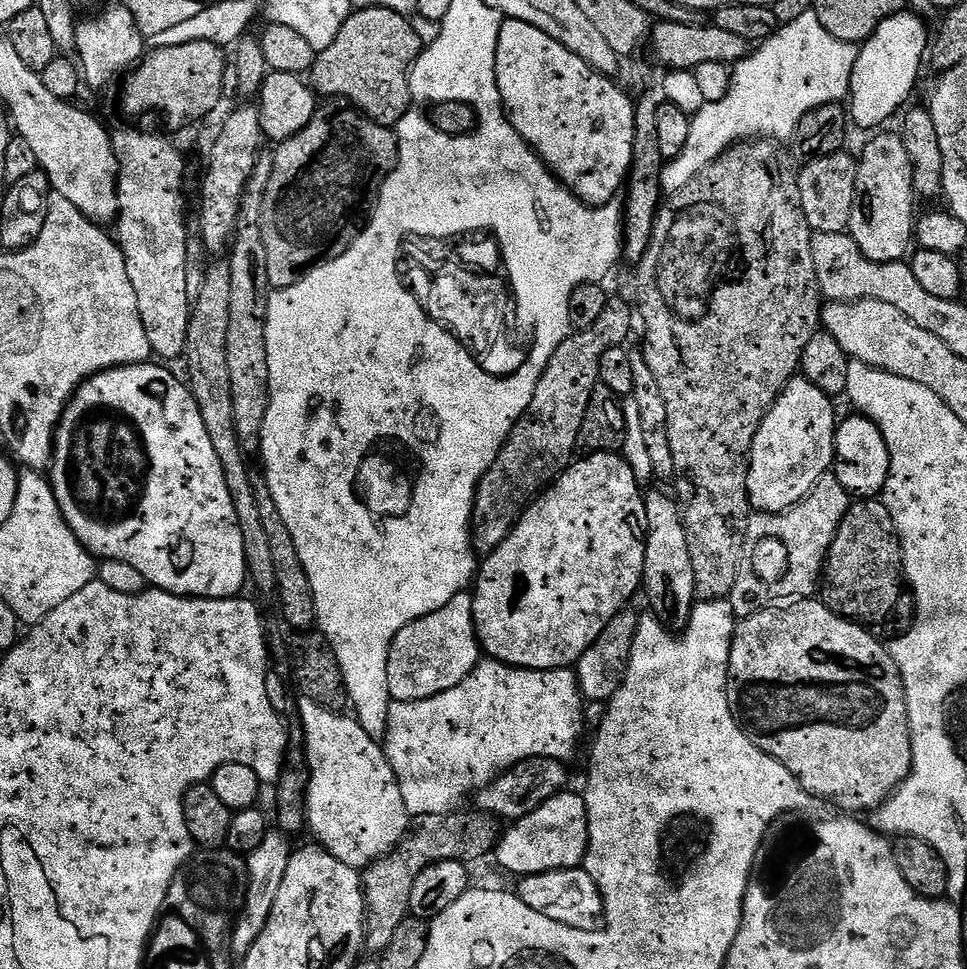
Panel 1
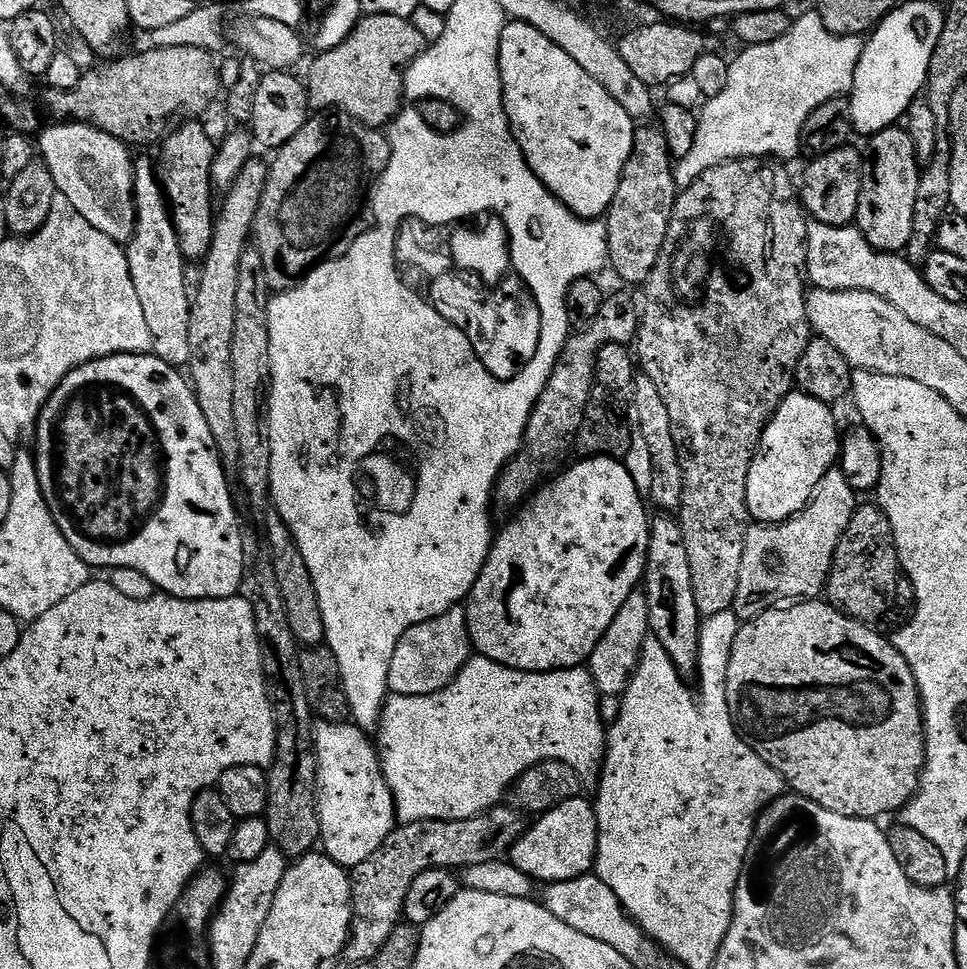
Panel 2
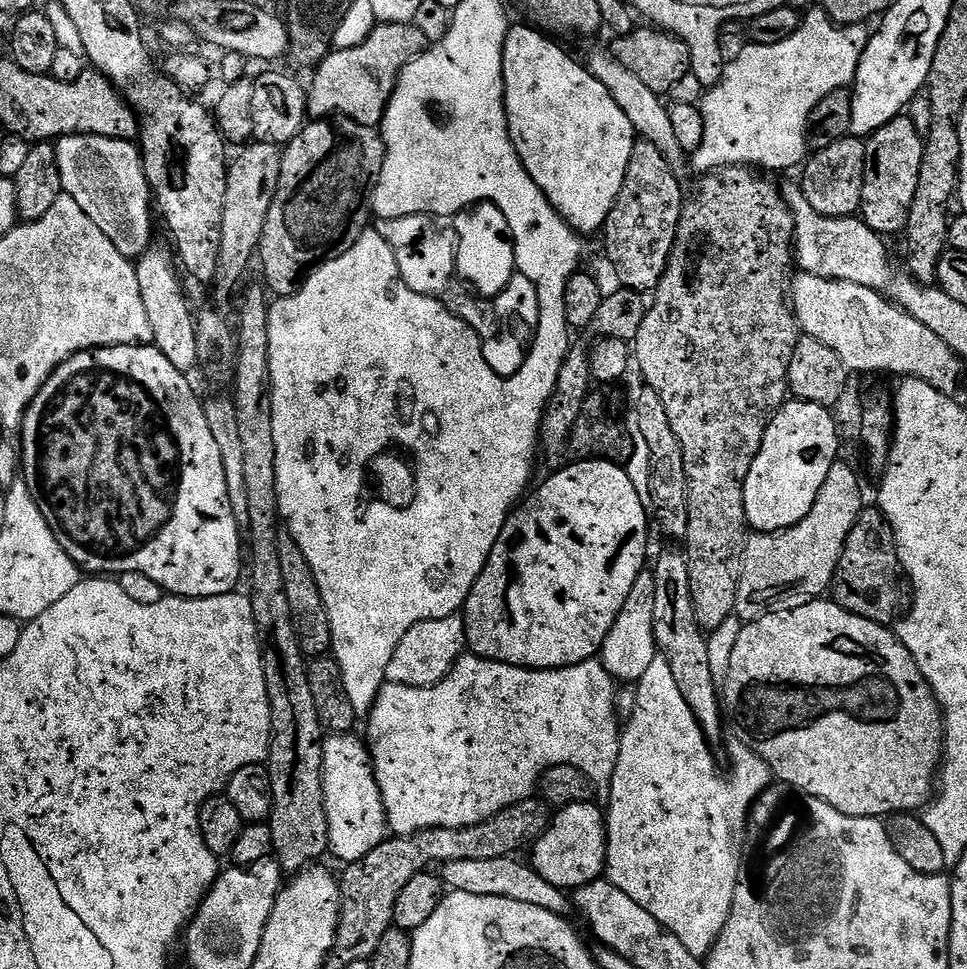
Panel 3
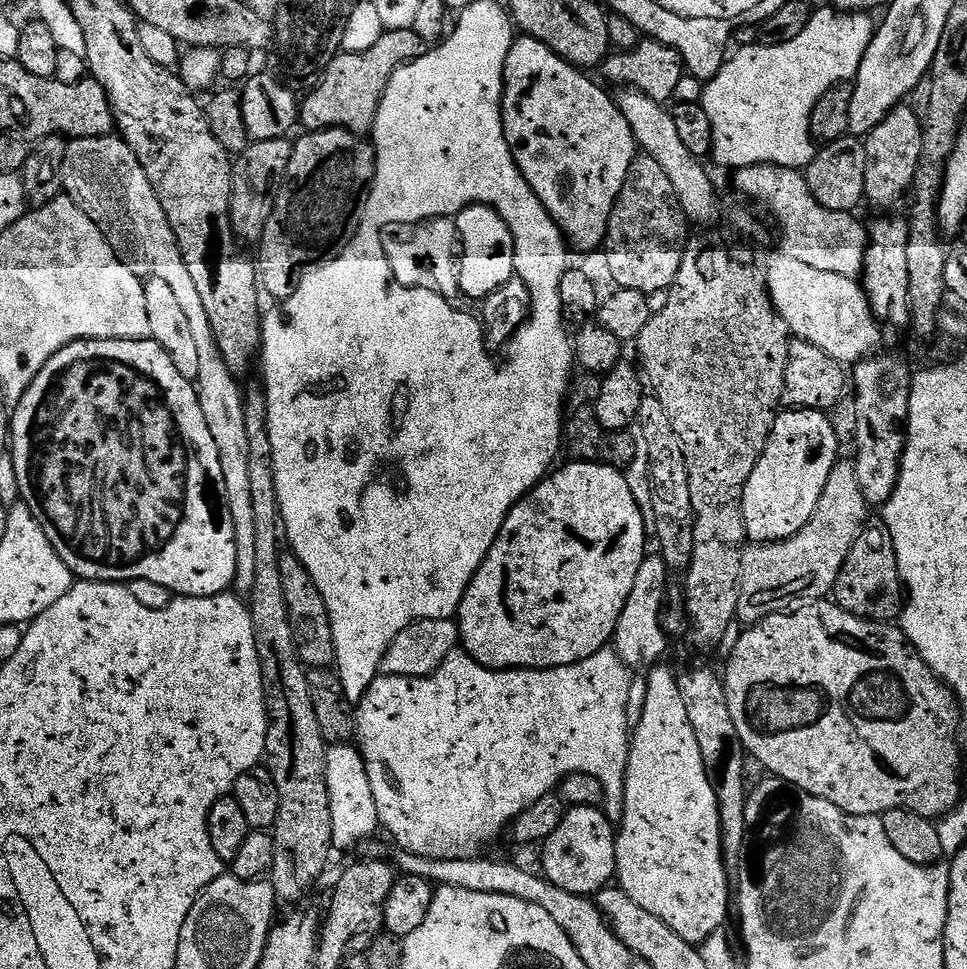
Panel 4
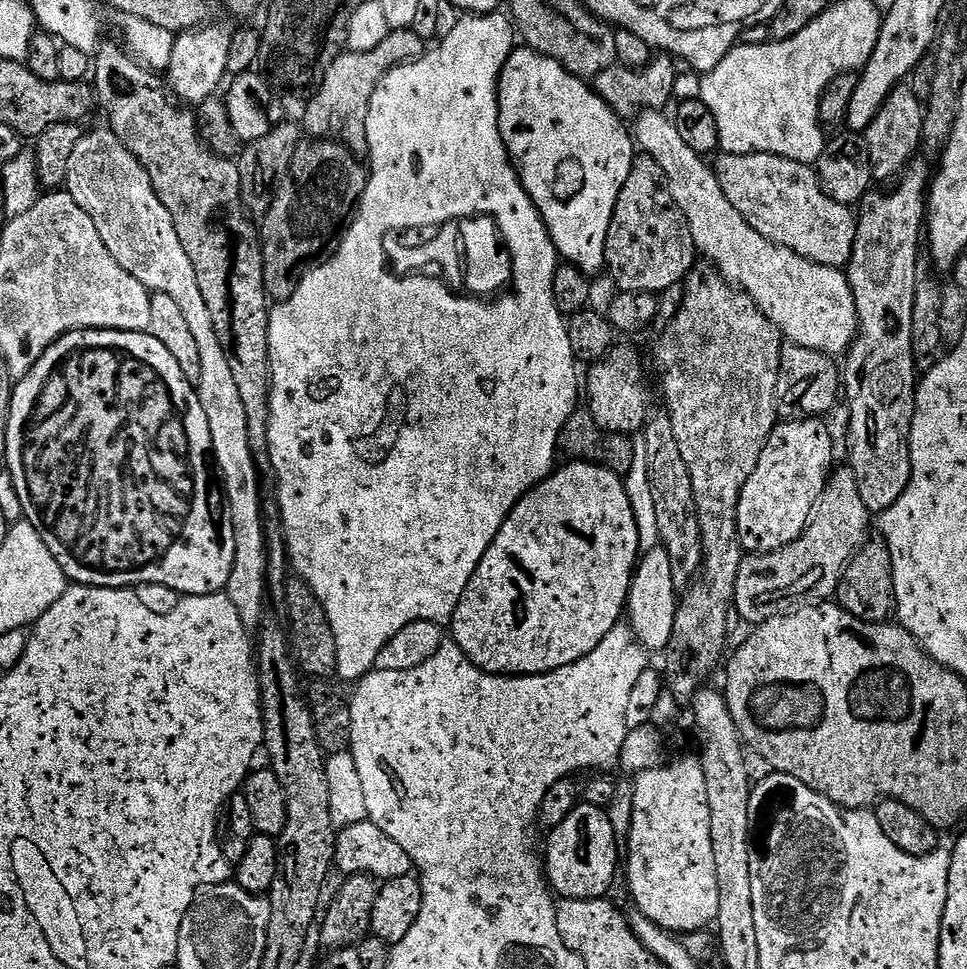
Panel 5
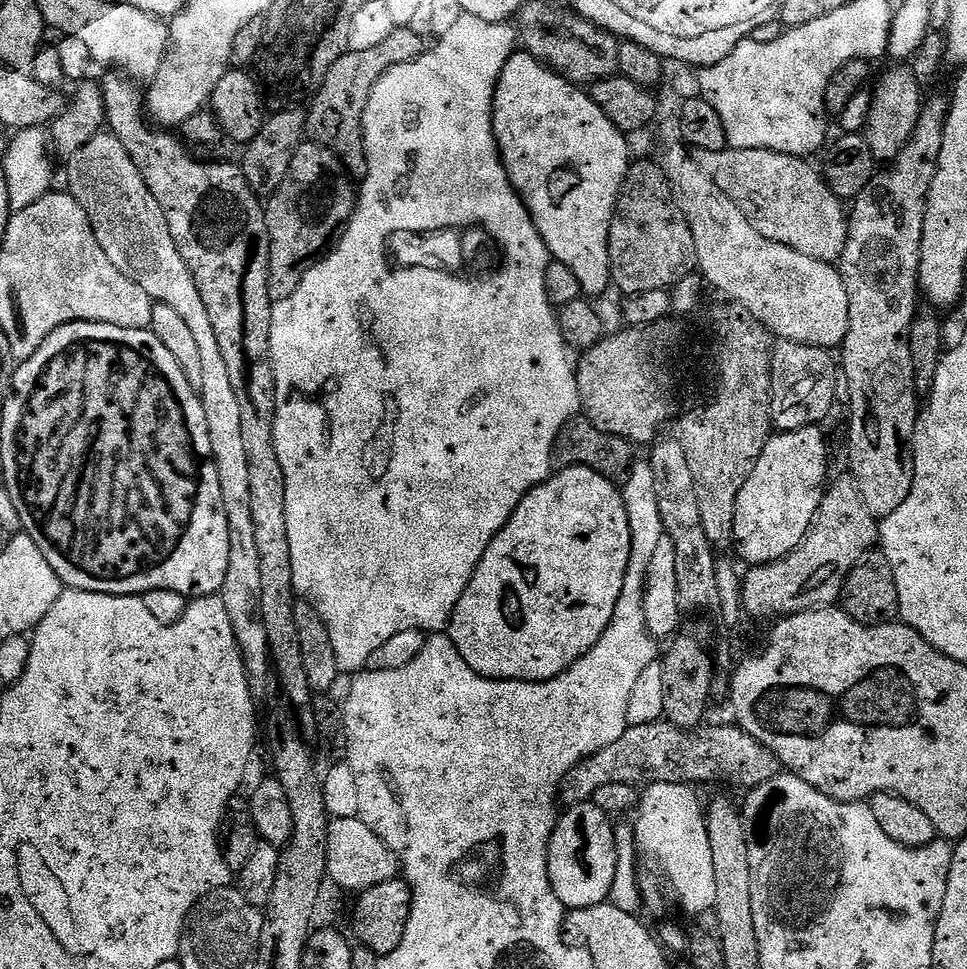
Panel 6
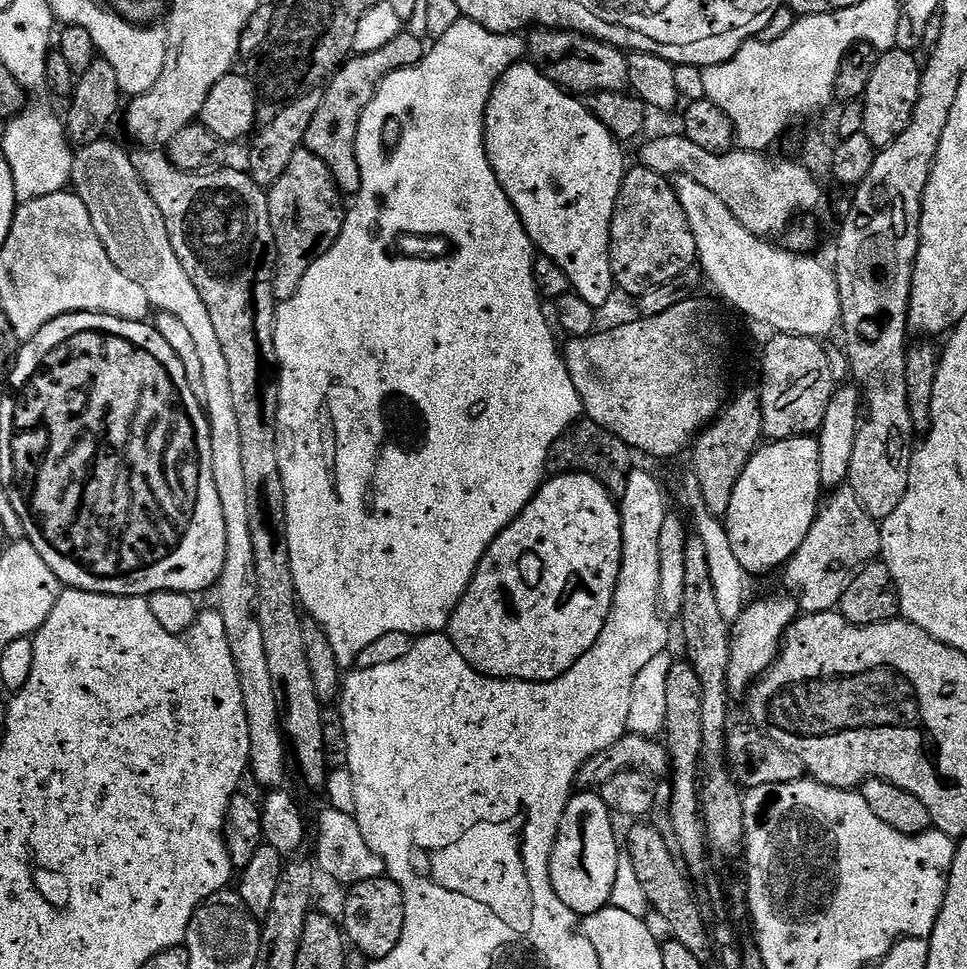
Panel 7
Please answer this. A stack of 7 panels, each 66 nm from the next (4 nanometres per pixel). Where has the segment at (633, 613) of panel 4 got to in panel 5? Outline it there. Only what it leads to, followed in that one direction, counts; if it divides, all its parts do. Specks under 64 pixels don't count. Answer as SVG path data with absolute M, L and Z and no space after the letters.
M662 546L647 549L641 555L636 572L632 575L626 609L627 623L641 646L649 650L667 649L670 634L674 634L677 603L678 589L674 586L674 578L670 574L670 554Z

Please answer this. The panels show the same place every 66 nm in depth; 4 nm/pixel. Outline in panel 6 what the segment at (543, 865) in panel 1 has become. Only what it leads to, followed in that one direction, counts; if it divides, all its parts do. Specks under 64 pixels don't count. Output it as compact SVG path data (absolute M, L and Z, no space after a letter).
M594 802L567 809L557 819L548 847L548 877L565 909L603 904L617 887L615 830L613 821L608 820L611 820L609 813L603 812Z

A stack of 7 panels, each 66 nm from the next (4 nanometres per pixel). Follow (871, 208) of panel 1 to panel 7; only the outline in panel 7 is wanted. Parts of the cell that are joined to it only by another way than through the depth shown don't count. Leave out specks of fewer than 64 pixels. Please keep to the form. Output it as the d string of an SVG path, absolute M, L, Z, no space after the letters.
M897 46L891 52L881 55L878 66L874 66L874 74L866 85L862 97L864 106L864 136L870 138L870 142L876 149L888 148L910 126L910 120L914 118L914 108L918 106L918 90L920 89L921 61L915 60L908 52L903 52L903 47Z

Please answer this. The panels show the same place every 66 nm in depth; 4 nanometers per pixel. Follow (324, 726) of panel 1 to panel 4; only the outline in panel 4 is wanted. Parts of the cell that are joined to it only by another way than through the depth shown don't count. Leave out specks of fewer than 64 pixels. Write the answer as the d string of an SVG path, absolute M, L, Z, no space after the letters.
M351 743L329 747L328 793L332 815L332 842L337 849L352 848L378 832L378 808L374 806L374 792L370 790L370 778L366 774L364 757L361 756L359 747Z

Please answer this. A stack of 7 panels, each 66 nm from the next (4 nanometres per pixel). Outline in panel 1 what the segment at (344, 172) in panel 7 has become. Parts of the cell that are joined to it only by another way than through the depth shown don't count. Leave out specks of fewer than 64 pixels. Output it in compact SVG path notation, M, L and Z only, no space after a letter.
M380 8L356 10L346 18L346 26L338 30L338 38L334 38L334 43L316 54L310 69L310 84L321 97L347 102L363 116L378 122L378 126L395 129L409 108L413 107L408 78L421 51L418 34L414 32L412 21L407 15Z

